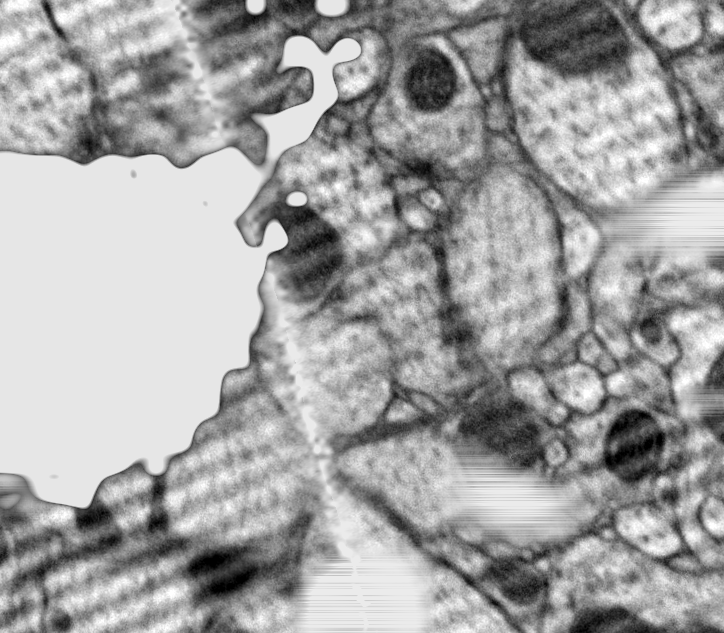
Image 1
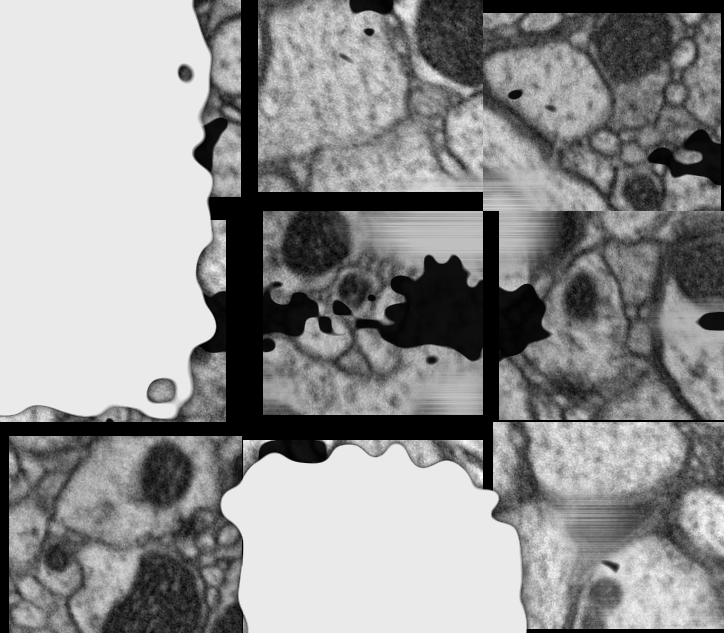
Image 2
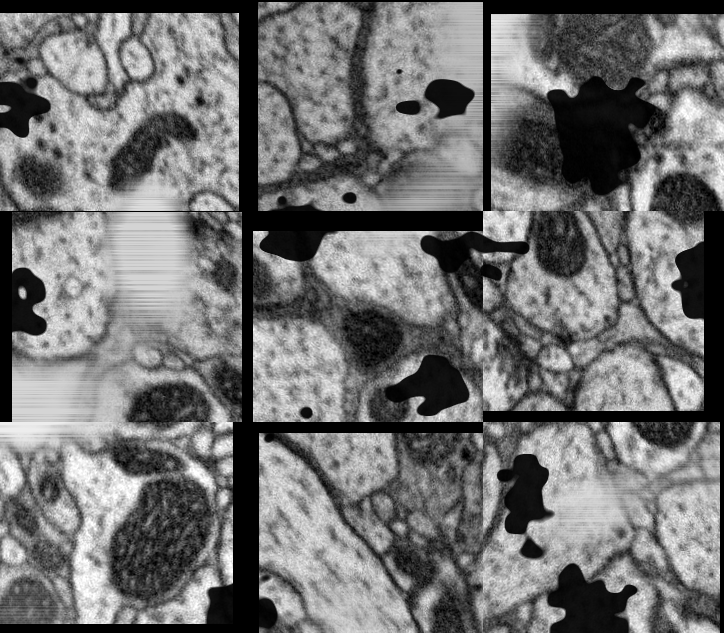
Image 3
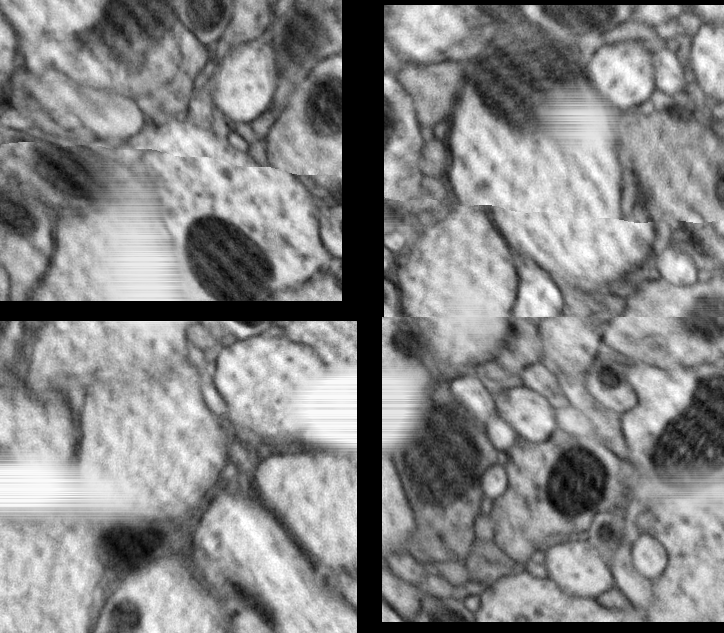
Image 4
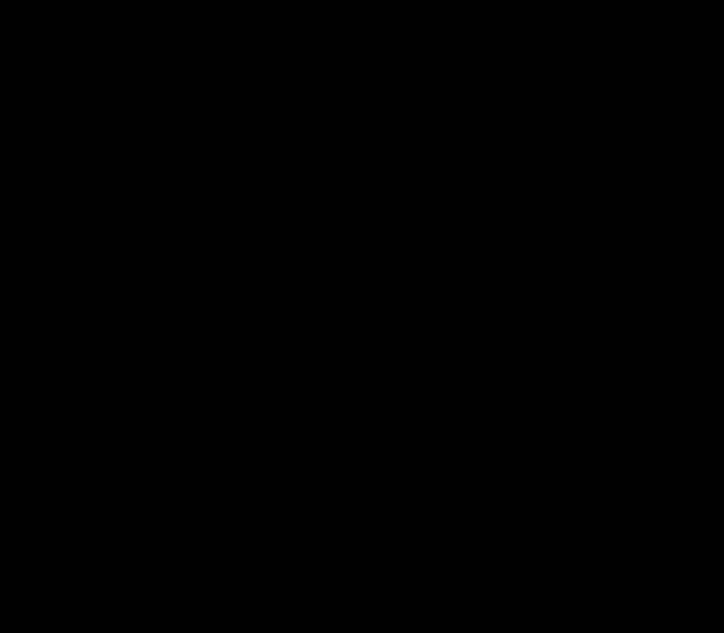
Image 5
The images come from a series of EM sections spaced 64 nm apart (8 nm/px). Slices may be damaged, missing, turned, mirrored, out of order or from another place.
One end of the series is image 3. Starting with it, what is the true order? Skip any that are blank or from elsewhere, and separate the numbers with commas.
3, 1, 4, 2

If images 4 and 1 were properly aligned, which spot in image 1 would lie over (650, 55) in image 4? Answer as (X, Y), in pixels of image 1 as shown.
(694, 3)

